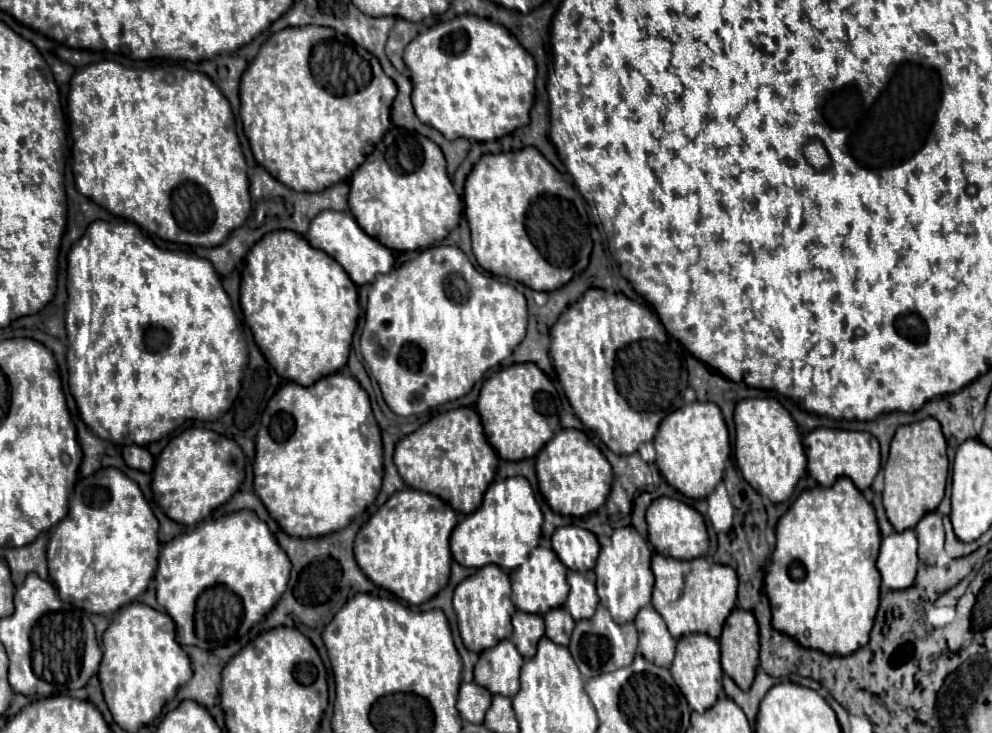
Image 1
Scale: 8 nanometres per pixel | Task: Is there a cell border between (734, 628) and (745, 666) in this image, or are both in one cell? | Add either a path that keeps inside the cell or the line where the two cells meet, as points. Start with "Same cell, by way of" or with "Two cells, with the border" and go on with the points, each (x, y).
Same cell, by way of (744, 651)

